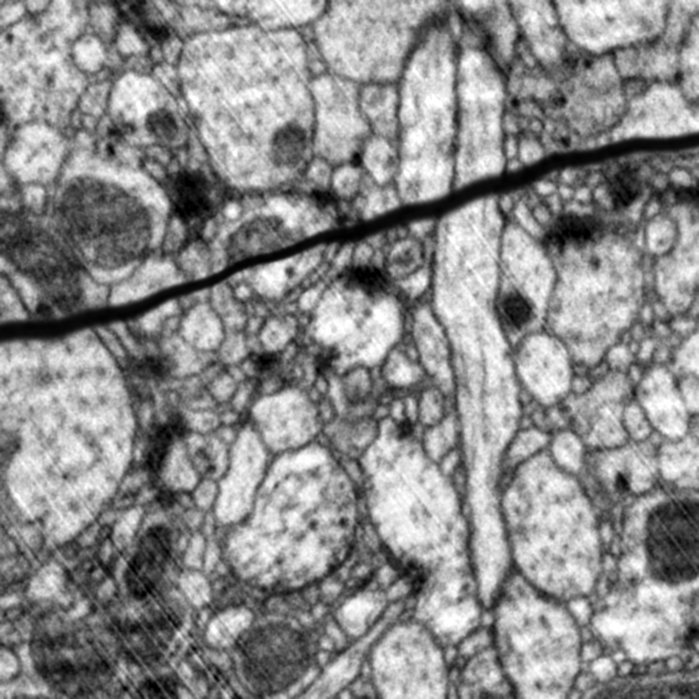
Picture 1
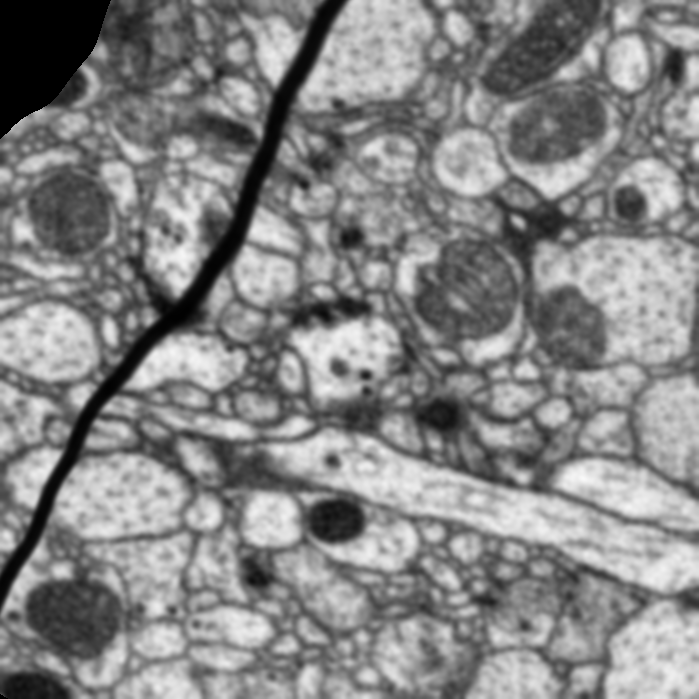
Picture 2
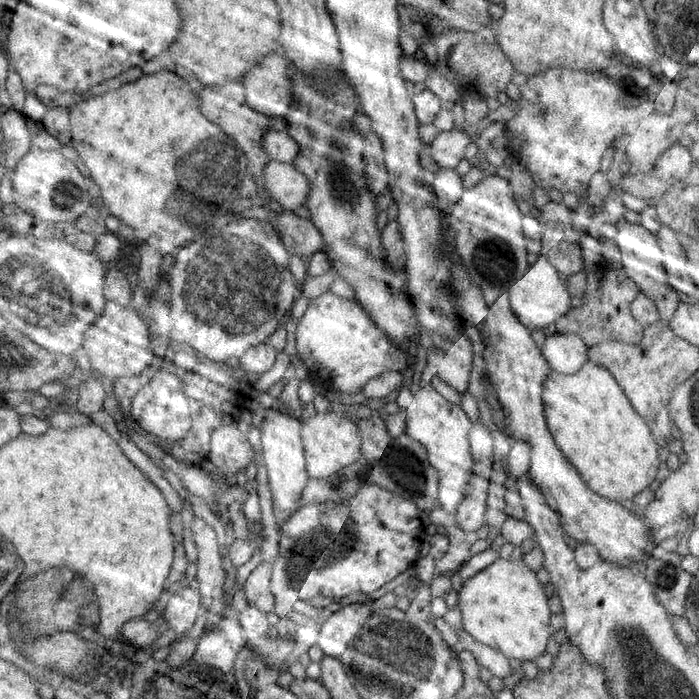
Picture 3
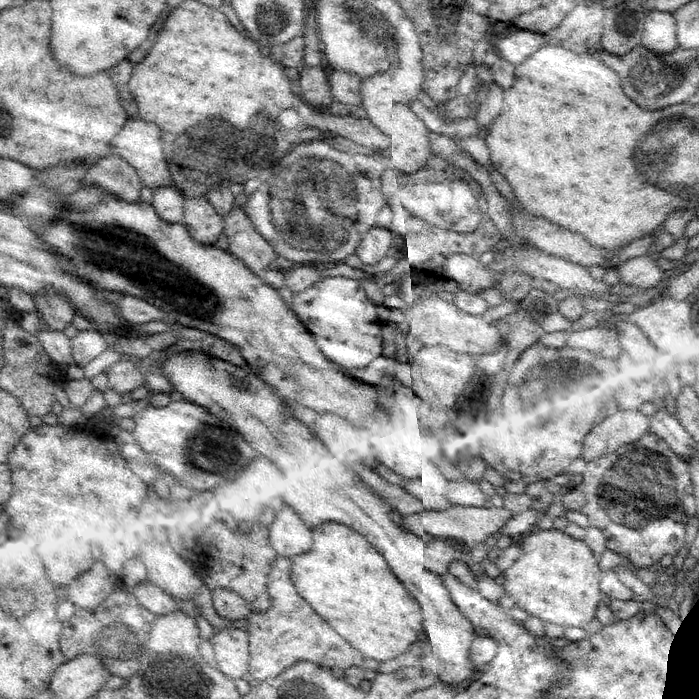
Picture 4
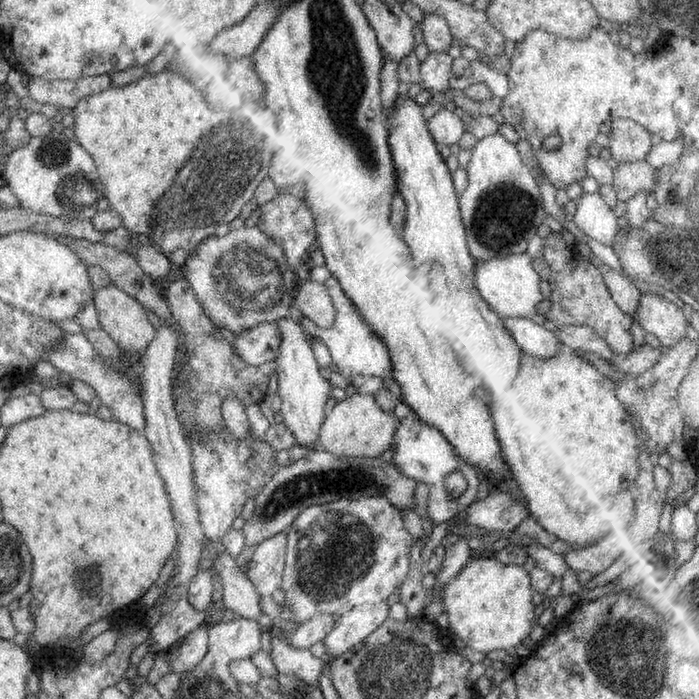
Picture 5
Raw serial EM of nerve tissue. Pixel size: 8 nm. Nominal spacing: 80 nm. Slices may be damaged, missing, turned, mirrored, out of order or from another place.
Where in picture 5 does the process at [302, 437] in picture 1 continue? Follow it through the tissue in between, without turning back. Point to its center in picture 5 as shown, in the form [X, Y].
[356, 427]

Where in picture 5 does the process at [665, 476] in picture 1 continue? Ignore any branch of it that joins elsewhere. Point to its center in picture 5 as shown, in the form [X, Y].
[666, 322]

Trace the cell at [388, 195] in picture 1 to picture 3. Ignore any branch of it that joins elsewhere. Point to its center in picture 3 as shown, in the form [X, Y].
[283, 181]

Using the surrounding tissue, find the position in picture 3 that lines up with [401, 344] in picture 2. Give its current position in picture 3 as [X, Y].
[310, 308]

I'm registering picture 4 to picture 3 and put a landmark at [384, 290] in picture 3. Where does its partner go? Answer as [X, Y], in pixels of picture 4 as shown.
[279, 352]

